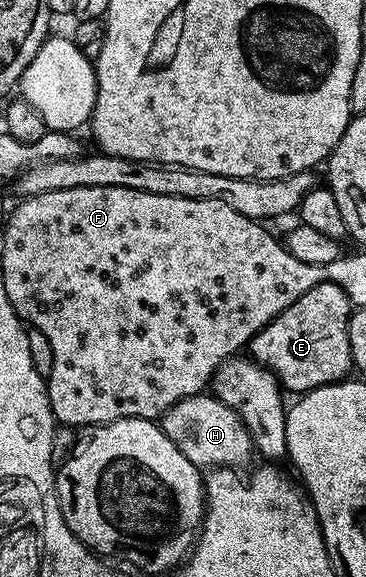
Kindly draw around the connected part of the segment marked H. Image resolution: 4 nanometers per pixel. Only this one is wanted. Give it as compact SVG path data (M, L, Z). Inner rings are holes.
M211 393L191 395L168 408L158 420L158 425L182 449L182 454L193 465L201 469L222 467L239 468L254 455L252 434L234 409L230 409L221 399Z

